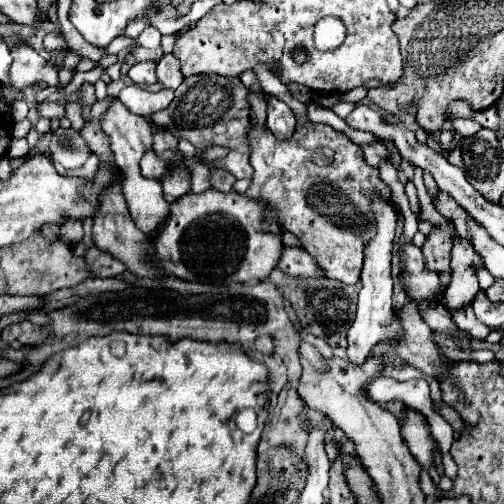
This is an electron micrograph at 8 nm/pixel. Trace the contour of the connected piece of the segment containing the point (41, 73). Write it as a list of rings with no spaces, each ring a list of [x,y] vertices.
[[[20,44],[12,50],[12,68],[10,68],[10,78],[14,88],[6,88],[2,86],[2,96],[8,104],[14,102],[16,92],[24,90],[24,86],[28,84],[38,84],[38,82],[46,82],[48,86],[54,86],[58,92],[64,90],[64,86],[58,80],[58,68],[54,64],[44,62],[42,56],[38,56],[36,50],[32,50],[26,44]]]

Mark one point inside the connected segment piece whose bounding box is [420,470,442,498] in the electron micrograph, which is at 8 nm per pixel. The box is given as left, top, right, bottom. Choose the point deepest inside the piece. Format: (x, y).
(426, 484)

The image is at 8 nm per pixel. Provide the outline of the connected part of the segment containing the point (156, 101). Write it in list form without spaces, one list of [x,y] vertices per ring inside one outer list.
[[[132,84],[128,88],[124,88],[118,96],[118,100],[134,114],[138,116],[146,116],[152,114],[152,112],[158,112],[158,110],[164,110],[174,98],[174,90],[160,90],[160,92],[148,92],[148,90],[142,90],[140,86]]]

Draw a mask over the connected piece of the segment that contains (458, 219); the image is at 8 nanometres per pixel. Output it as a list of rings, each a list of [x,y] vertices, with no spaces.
[[[440,192],[440,194],[438,194],[436,210],[438,210],[444,218],[448,218],[448,220],[452,220],[452,222],[454,222],[456,232],[458,232],[462,238],[470,240],[470,234],[466,232],[466,222],[464,222],[464,218],[462,218],[462,212],[466,212],[466,210],[464,210],[462,206],[458,206],[458,204],[454,202],[454,198],[452,198],[452,196],[448,196],[446,192]]]

